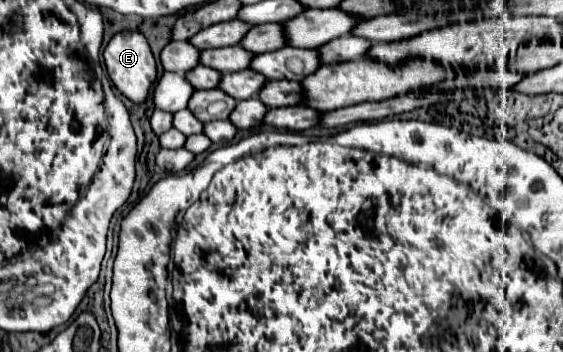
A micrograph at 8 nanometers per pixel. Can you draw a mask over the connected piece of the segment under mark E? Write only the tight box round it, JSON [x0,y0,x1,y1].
[105,32,157,104]

